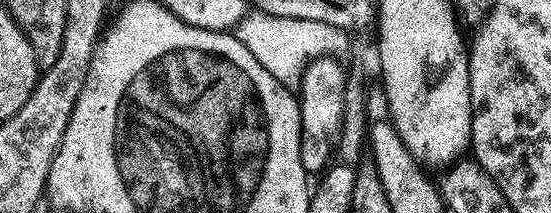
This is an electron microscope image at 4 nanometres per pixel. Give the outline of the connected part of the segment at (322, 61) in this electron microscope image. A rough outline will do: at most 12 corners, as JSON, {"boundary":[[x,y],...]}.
{"boundary":[[309,62],[300,81],[300,154],[329,168],[343,127],[345,66]]}

